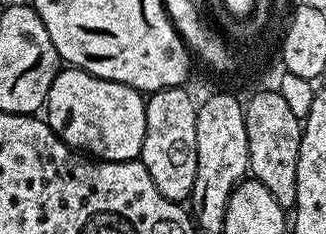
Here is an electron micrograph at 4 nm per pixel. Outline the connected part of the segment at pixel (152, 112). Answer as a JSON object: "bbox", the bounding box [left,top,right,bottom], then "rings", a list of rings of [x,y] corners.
{"bbox":[141,86,197,203],"rings":[[[167,86],[156,90],[146,99],[145,140],[141,161],[153,176],[157,192],[170,202],[186,203],[193,192],[193,180],[197,176],[197,109],[196,99],[186,94],[183,86]]]}

